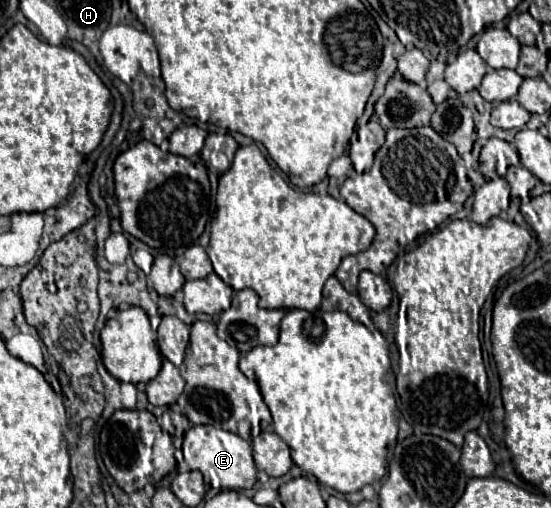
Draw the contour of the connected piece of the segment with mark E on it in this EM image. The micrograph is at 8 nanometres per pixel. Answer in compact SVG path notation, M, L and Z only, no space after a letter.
M192 426L182 444L182 453L190 470L200 470L206 480L212 482L212 488L218 490L248 490L256 482L256 464L252 446L234 432L220 430L214 426Z

